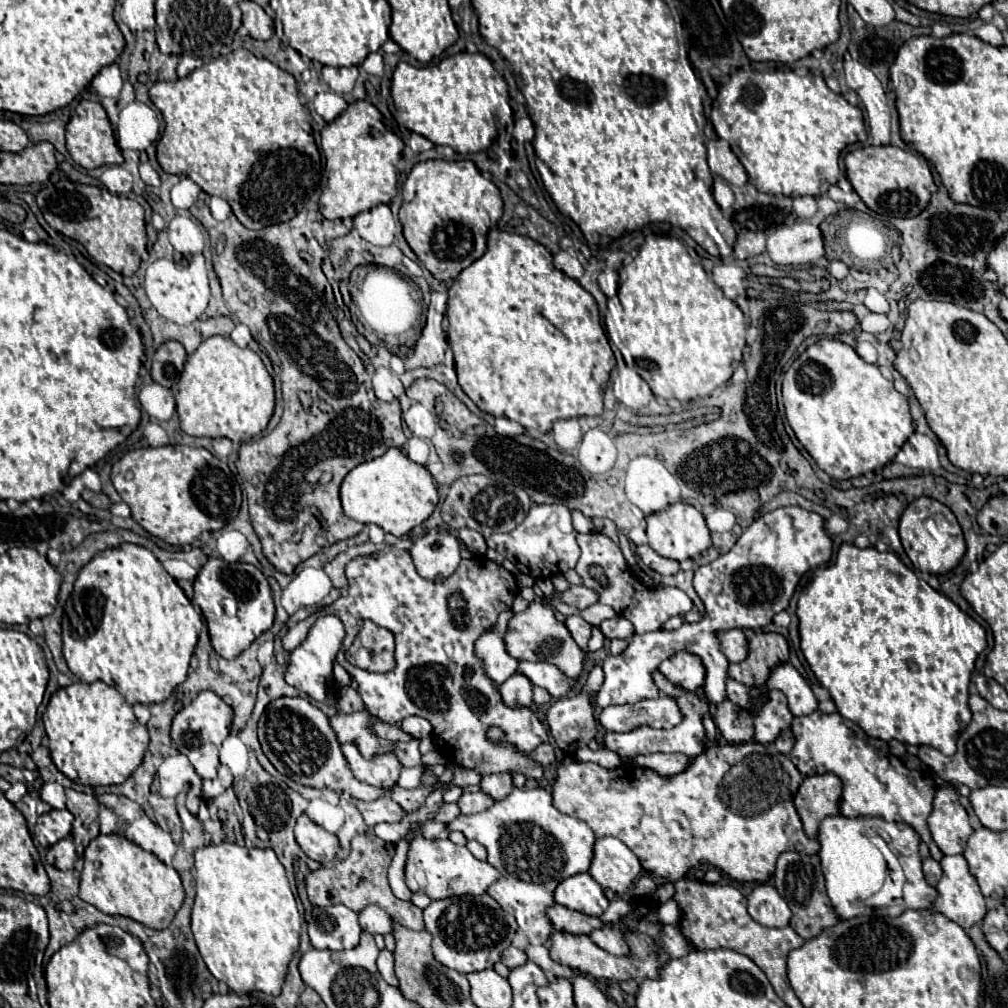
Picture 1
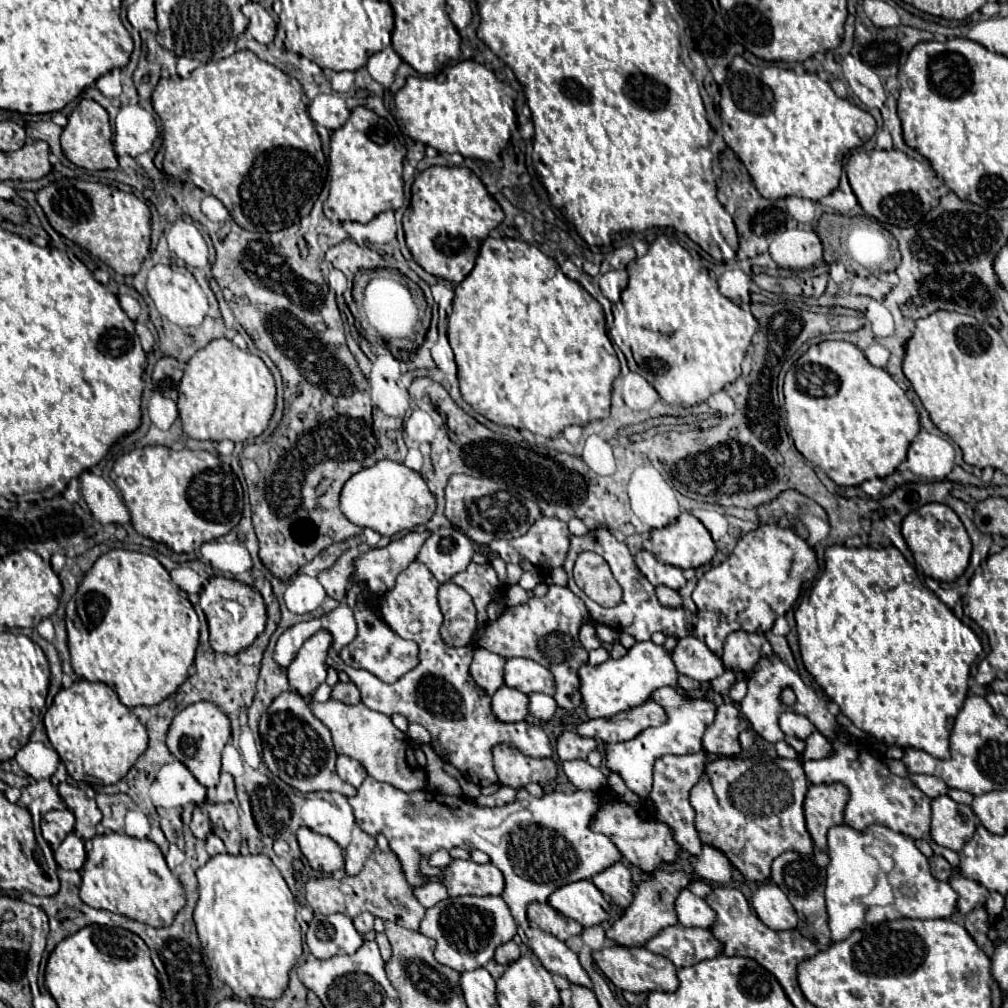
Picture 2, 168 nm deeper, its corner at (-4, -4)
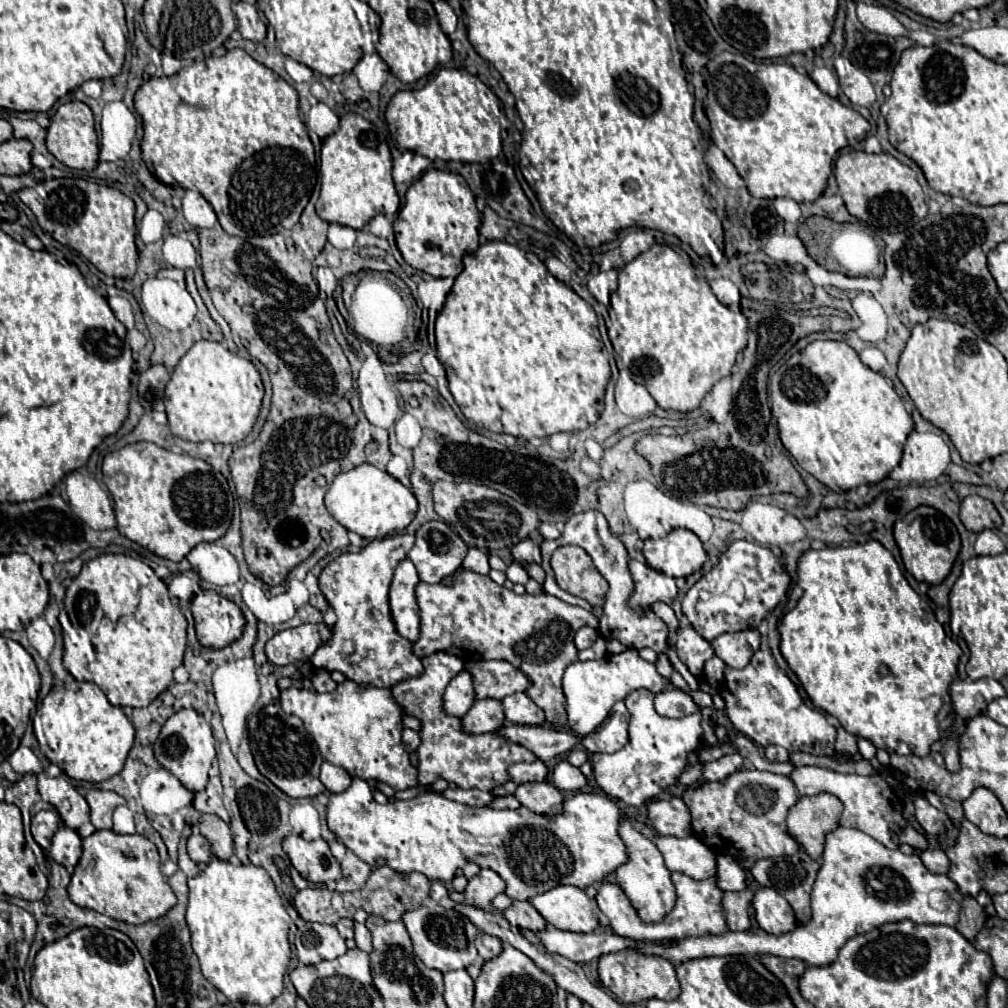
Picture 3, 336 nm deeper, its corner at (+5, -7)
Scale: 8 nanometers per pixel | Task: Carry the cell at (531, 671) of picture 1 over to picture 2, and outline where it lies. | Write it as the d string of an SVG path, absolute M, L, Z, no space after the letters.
M507 659L503 679L507 687L519 689L523 693L555 693L555 681L551 679L551 671L543 665L535 663L533 659Z

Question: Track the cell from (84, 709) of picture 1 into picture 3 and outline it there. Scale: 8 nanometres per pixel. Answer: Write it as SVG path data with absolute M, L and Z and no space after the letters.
M66 682L64 686L56 686L50 694L38 704L32 719L33 730L44 756L56 764L68 778L84 780L84 782L102 782L118 774L126 762L126 756L134 744L134 726L126 718L124 710L112 706L106 694L92 682Z

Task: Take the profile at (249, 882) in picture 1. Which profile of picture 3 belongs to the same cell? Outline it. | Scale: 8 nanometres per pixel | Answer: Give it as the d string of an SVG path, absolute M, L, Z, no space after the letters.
M214 858L208 866L194 878L188 878L190 900L186 908L186 922L192 934L192 948L200 960L202 974L234 1004L250 1002L266 1006L278 994L282 994L284 974L290 964L290 942L288 942L288 922L290 916L276 892L276 886L268 872L254 864L234 866L226 860Z

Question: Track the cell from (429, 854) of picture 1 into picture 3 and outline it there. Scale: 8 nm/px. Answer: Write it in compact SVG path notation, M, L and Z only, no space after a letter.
M480 870L474 878L468 880L468 886L462 892L450 892L450 900L456 904L488 908L490 902L504 892L504 880L494 870Z

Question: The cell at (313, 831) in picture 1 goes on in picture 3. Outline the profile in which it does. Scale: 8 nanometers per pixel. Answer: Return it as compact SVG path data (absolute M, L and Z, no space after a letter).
M288 836L284 842L284 850L292 866L308 882L324 884L328 880L338 880L342 876L340 864L330 854L330 848L322 838L306 842L302 836Z

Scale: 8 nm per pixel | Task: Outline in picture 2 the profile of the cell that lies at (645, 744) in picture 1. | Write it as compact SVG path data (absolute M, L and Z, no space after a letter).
M661 687L661 689L653 691L651 699L655 699L665 709L667 723L663 723L659 727L647 727L645 731L641 731L631 741L605 745L605 759L607 759L609 771L621 775L623 781L627 783L627 787L631 791L635 791L641 799L647 799L647 795L651 791L651 779L653 779L655 761L659 757L663 757L663 755L697 753L697 749L701 749L703 731L715 721L715 711L717 711L715 703L705 701L705 699L685 701L683 695L677 689L673 689L673 687Z

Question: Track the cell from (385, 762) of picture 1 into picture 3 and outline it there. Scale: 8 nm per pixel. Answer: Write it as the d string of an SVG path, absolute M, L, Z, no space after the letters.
M330 762L322 764L320 780L328 788L328 792L334 792L334 794L346 790L350 786L350 782L352 782L352 778L350 778L350 774L346 774L346 770L342 770L340 766L334 766Z

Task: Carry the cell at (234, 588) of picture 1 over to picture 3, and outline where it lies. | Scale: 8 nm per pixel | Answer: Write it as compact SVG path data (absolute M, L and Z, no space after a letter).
M202 590L192 600L196 636L202 646L220 650L242 638L246 618L242 610L214 590Z

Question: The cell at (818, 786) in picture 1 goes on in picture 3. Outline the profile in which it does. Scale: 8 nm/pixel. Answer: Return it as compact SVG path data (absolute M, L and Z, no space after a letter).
M834 794L802 796L788 812L788 832L808 852L810 858L818 860L824 850L824 836L838 828L842 814L842 802Z

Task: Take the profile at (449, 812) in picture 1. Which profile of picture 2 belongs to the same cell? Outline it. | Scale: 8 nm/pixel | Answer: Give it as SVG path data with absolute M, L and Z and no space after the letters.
M441 881L427 883L427 885L423 885L423 887L419 887L419 889L413 889L413 891L415 891L417 899L419 899L427 909L433 907L435 903L439 903L439 901L443 901L443 899L449 897L449 895L447 895L447 887L445 887Z

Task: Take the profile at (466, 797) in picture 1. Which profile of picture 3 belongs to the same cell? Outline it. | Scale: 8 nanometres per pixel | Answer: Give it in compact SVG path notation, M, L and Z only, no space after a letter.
M496 796L488 806L496 810L504 810L504 808L518 808L520 802L514 796Z

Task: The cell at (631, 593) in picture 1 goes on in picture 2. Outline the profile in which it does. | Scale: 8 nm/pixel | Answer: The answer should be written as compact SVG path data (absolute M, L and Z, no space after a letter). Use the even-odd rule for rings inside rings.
M605 527L589 529L583 537L571 537L571 547L569 547L569 551L567 551L563 569L565 569L567 577L569 577L567 587L587 605L591 617L593 617L597 623L603 623L603 625L607 625L607 627L611 627L611 629L615 629L615 631L619 631L619 633L629 633L629 635L635 637L637 641L649 641L651 635L657 633L657 631L661 631L661 633L667 635L667 637L675 637L675 639L681 639L681 637L685 637L687 633L693 631L693 623L691 623L691 617L693 617L693 615L691 615L687 609L683 609L683 607L681 607L681 609L663 607L663 605L657 601L657 597L655 597L653 585L647 583L645 575L641 575L641 571L635 567L633 555L629 553L627 545L621 543L621 541L617 541L617 539L613 537L613 533L611 533L609 529L605 529ZM581 551L595 551L595 553L599 553L599 555L609 563L609 567L613 569L615 579L617 579L619 585L623 587L623 601L621 601L619 605L615 605L613 609L605 609L605 607L597 605L595 601L591 601L591 599L575 585L575 581L571 579L571 569L573 569L573 563L575 563L575 555L579 555Z

